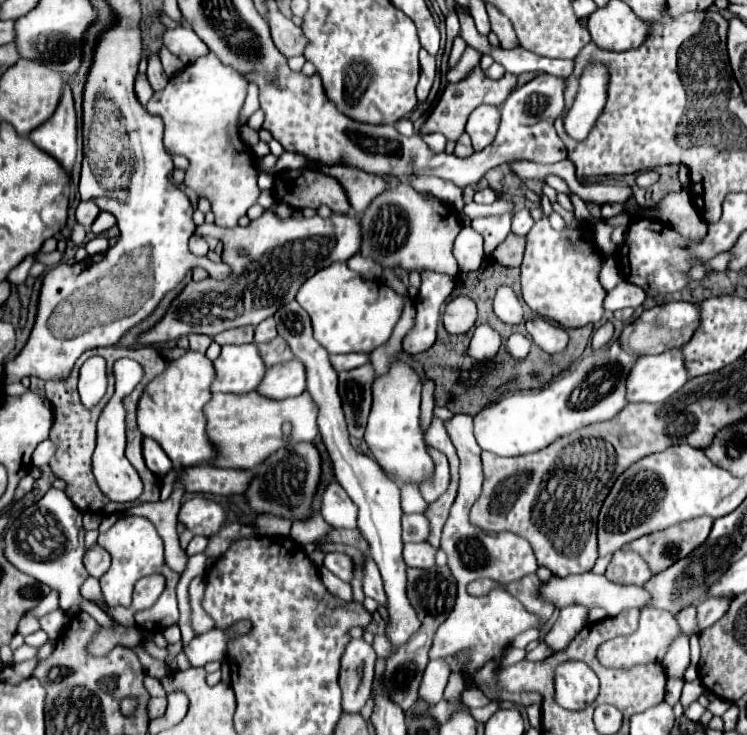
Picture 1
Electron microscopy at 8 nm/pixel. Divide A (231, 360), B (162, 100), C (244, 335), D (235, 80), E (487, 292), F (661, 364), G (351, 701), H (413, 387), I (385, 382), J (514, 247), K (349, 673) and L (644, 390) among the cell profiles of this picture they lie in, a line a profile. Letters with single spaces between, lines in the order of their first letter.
A
B D
C
E
F L
G K
H I
J

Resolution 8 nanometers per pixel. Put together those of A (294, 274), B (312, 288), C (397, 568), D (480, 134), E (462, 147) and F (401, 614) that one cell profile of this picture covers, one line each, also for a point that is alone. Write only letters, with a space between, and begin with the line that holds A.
A
B
C F
D
E

